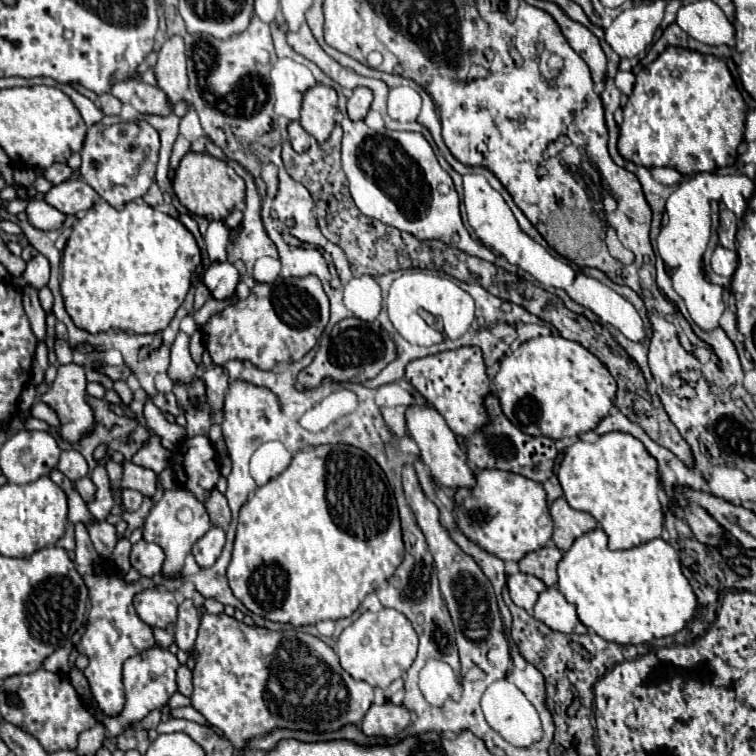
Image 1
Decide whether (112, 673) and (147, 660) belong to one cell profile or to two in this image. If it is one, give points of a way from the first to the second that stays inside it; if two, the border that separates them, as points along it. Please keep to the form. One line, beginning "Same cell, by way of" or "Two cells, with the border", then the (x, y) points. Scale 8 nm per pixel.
Two cells, with the border (122, 712), (125, 705), (125, 687), (123, 684), (124, 661), (139, 655), (142, 651), (146, 651), (146, 649), (155, 644)

